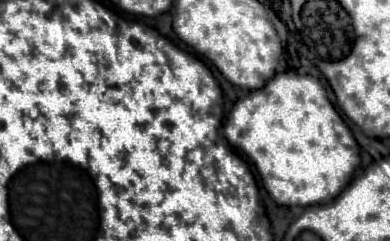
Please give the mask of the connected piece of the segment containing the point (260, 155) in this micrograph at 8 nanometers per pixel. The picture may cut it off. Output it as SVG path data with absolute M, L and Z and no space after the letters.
M291 72L277 74L271 78L271 82L267 82L267 86L241 98L229 114L225 138L231 146L243 150L249 156L261 174L265 190L279 206L313 206L329 202L335 198L335 194L339 194L339 190L343 190L343 186L351 182L349 178L361 160L359 144L353 138L351 148L351 132L329 102L323 84L313 76L299 76Z

